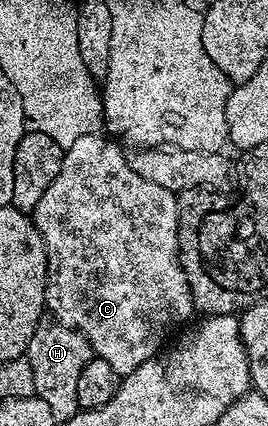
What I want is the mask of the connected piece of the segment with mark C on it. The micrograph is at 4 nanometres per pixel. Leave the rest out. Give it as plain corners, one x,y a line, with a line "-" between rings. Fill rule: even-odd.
102,134
76,138
76,142
72,142
72,146
63,151
60,174
56,174
56,178
52,178
52,186
44,190
44,198
40,198
40,202
34,208
32,219
34,229
38,231
40,238
44,238
46,247
46,308
49,315
65,328
73,328
79,332
89,342
93,355
108,362
108,366
112,366
112,370
116,370
120,378
132,374
132,370
136,370
140,362
148,362
148,358
159,355
160,349
171,339
170,331
178,327
181,329
187,323
185,320
190,315
195,315
192,290
188,286
188,278
178,257
177,195
164,190
164,186
156,186
156,182
148,182
148,178
140,178
140,174
132,170
127,153
122,153
112,141
105,140

